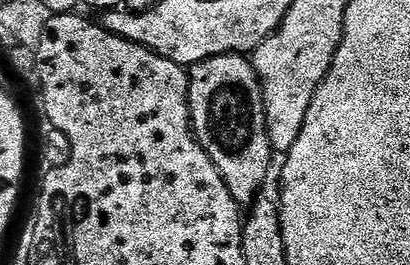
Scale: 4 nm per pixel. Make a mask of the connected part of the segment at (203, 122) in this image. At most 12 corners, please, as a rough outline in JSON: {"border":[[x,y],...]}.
{"border":[[246,55],[194,65],[191,130],[240,206],[273,149]]}

